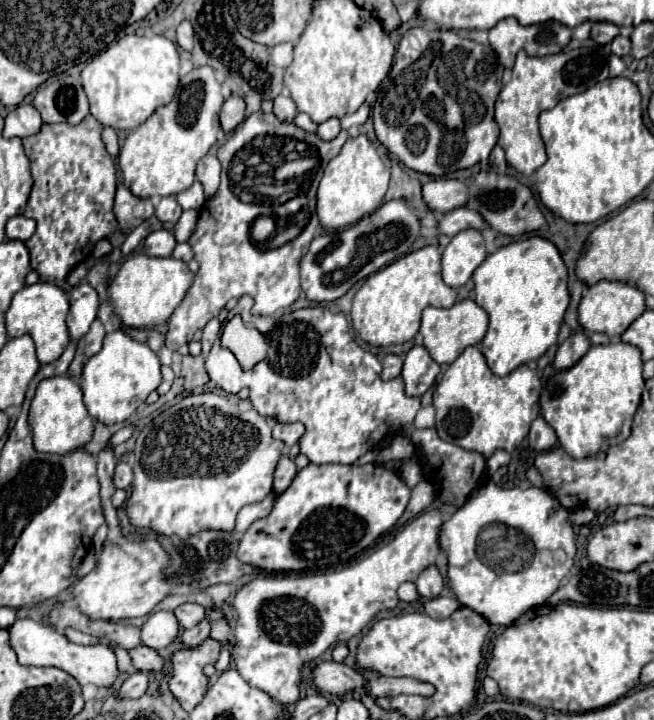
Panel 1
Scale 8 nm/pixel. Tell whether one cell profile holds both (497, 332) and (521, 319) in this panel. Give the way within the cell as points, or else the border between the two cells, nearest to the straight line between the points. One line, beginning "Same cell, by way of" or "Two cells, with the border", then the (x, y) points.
Same cell, by way of (510, 325)

